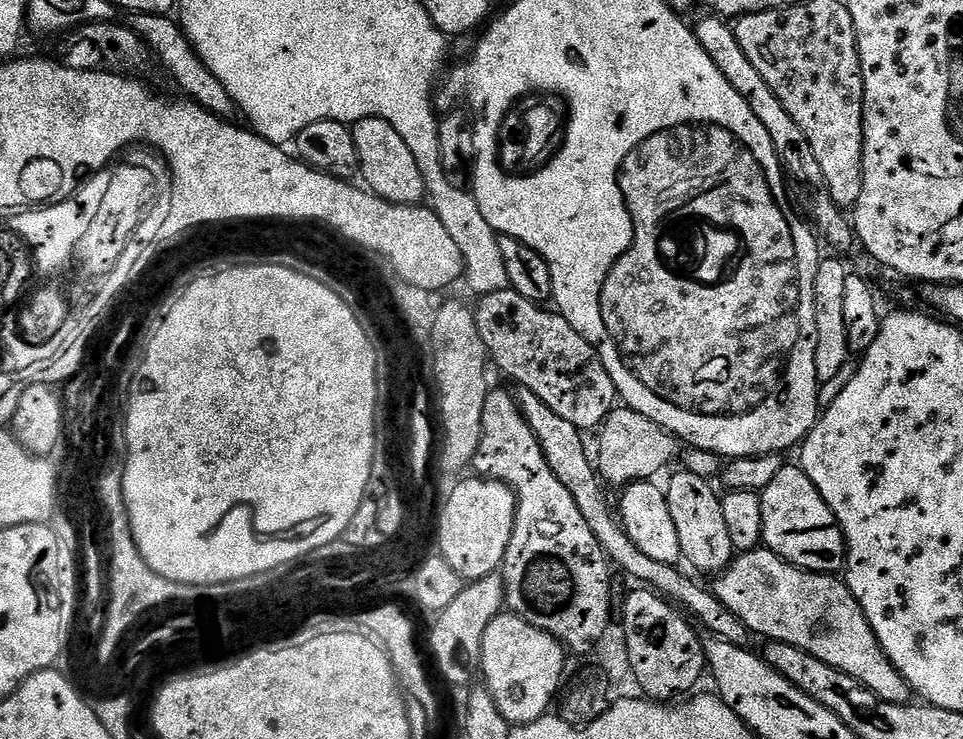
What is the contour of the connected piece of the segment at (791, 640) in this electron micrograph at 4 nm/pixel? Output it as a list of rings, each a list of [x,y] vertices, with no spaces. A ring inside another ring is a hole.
[[[753,550],[735,558],[737,560],[728,569],[725,567],[715,577],[714,597],[728,616],[740,619],[750,631],[765,636],[765,641],[794,646],[807,656],[813,656],[826,666],[854,678],[861,688],[868,689],[879,700],[885,700],[888,704],[903,704],[909,699],[908,686],[881,654],[859,611],[850,603],[841,585],[832,581],[831,575],[793,568],[767,550]]]

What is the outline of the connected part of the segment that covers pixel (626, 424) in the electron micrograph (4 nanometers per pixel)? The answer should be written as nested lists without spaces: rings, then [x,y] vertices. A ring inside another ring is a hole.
[[[616,406],[613,412],[611,409],[589,436],[592,437],[588,442],[586,440],[583,459],[588,459],[589,466],[593,468],[591,471],[608,484],[627,486],[651,481],[651,476],[658,475],[676,452],[677,441],[669,433],[661,432],[631,408],[623,406]]]

